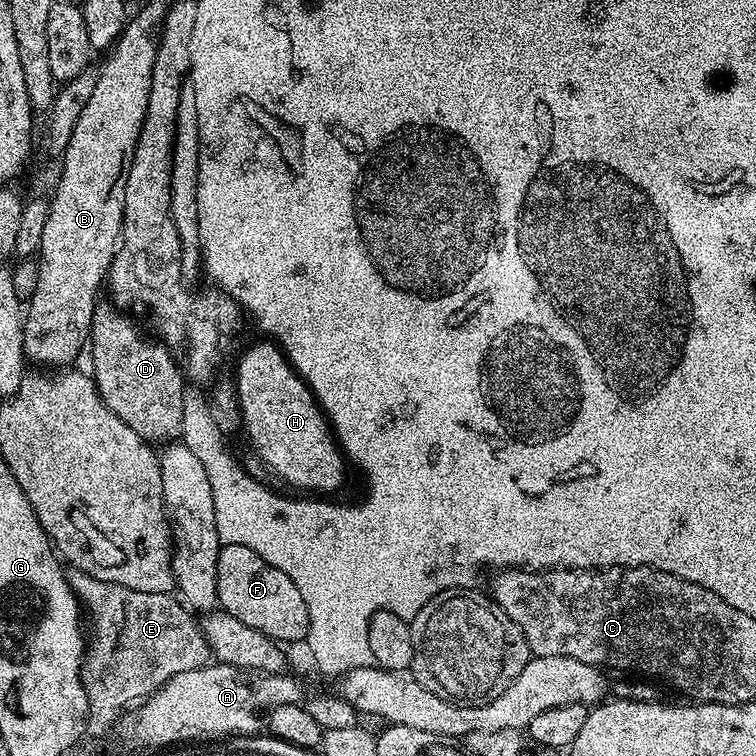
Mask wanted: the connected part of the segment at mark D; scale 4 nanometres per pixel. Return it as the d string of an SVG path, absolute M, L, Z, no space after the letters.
M111 302L97 303L90 337L90 375L106 406L110 406L134 434L149 442L168 442L180 435L186 376L181 365L180 368L176 365L172 357L175 355L155 339L144 340L139 326L128 316L131 315L127 311Z

